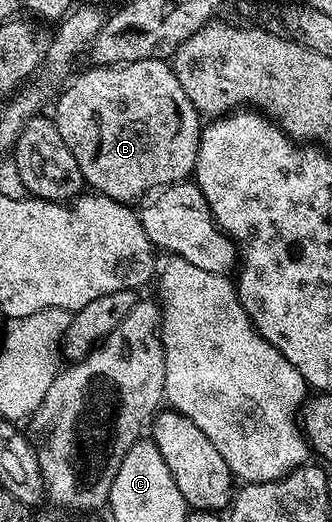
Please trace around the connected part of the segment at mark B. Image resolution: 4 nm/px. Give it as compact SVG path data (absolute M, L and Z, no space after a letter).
M148 58L122 66L90 65L88 69L62 92L55 113L59 136L71 148L71 156L75 156L86 183L98 194L133 204L136 198L144 199L158 188L186 181L197 169L203 118L187 100L187 92L183 92L172 65L159 58Z

